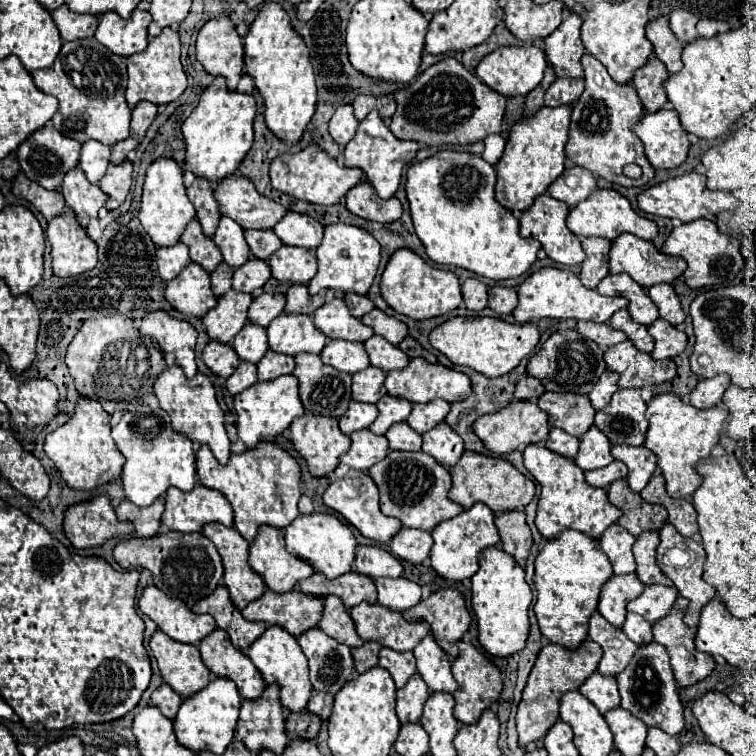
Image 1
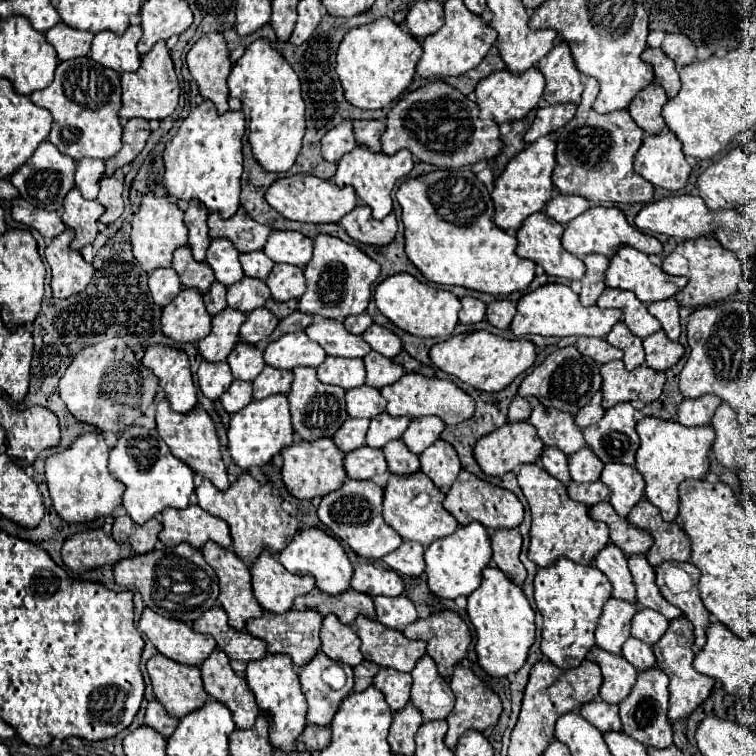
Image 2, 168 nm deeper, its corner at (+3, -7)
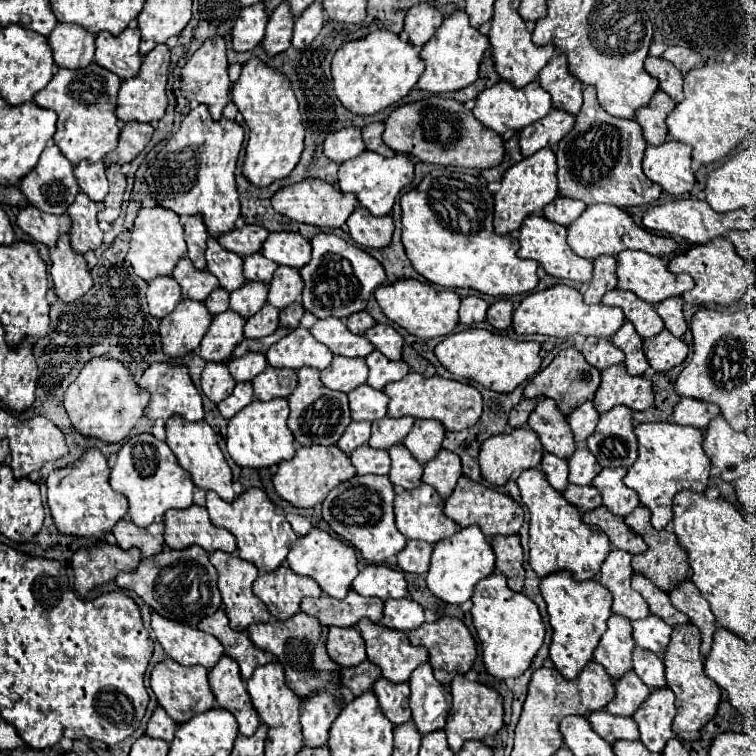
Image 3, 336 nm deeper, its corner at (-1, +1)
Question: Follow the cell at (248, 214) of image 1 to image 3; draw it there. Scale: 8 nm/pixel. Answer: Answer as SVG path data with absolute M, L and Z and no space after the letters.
M244 225L242 229L234 229L230 233L224 233L218 243L240 255L240 257L248 257L248 255L254 255L262 249L262 243L266 241L268 237L268 231L264 227L256 227L256 225Z

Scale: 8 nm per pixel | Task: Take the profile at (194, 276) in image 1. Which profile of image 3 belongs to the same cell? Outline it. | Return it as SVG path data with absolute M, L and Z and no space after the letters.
M180 301L174 313L160 321L162 351L172 357L184 357L198 349L208 331L212 315L200 301Z

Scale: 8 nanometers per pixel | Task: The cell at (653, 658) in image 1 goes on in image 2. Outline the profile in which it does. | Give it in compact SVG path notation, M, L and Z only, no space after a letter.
M652 667L644 673L638 673L636 685L632 687L632 693L620 703L620 717L622 717L622 731L634 737L636 741L644 743L646 747L670 747L672 745L672 725L668 719L668 677L662 669Z

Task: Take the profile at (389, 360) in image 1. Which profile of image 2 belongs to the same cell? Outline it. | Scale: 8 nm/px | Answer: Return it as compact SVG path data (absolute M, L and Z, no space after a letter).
M370 351L364 357L364 365L366 365L366 385L372 385L376 389L392 385L404 375L404 369L398 363L376 351Z

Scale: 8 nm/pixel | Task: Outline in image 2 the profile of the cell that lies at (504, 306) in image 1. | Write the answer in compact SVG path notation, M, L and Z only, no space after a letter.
M496 299L488 303L486 319L498 329L506 329L512 323L514 315L516 315L516 303L510 299Z

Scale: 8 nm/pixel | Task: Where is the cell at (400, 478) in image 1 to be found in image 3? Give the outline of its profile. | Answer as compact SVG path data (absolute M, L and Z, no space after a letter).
M426 483L412 491L398 491L394 499L394 513L396 513L396 527L406 539L420 539L430 545L448 539L456 533L456 523L444 515L444 499Z

